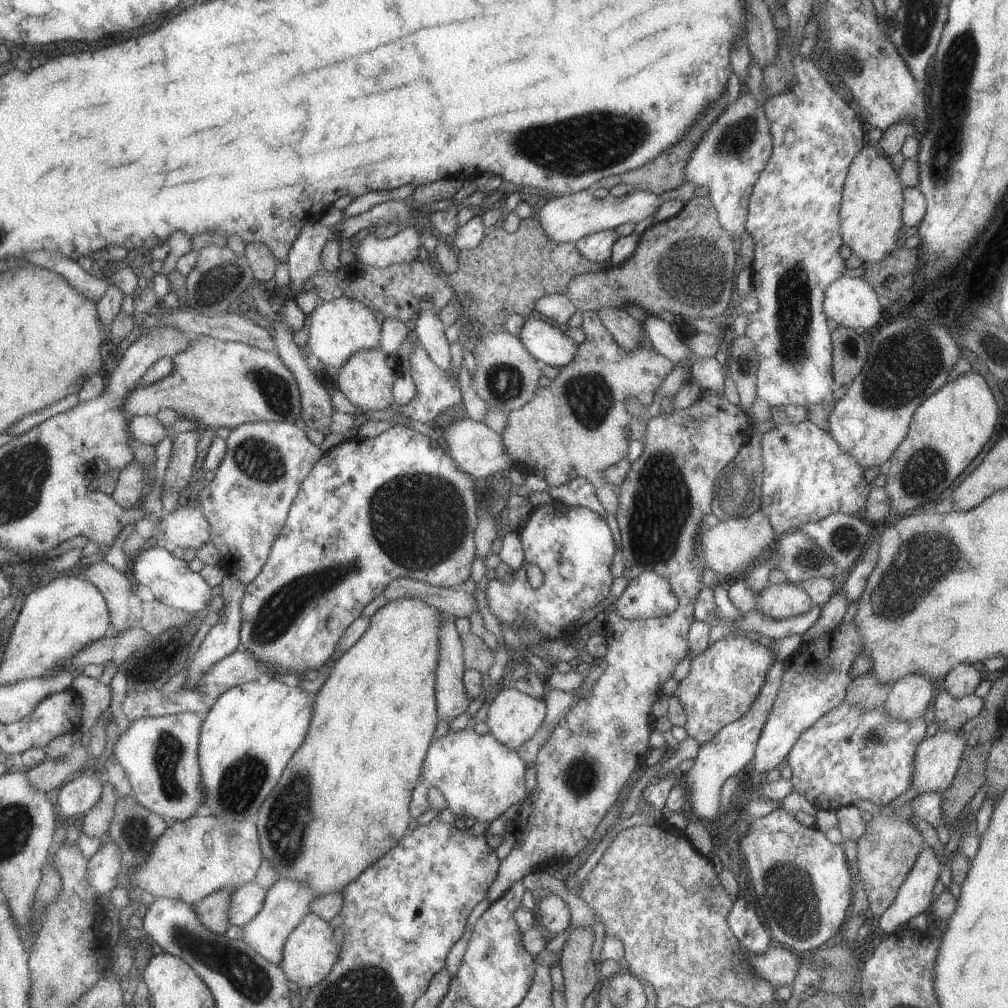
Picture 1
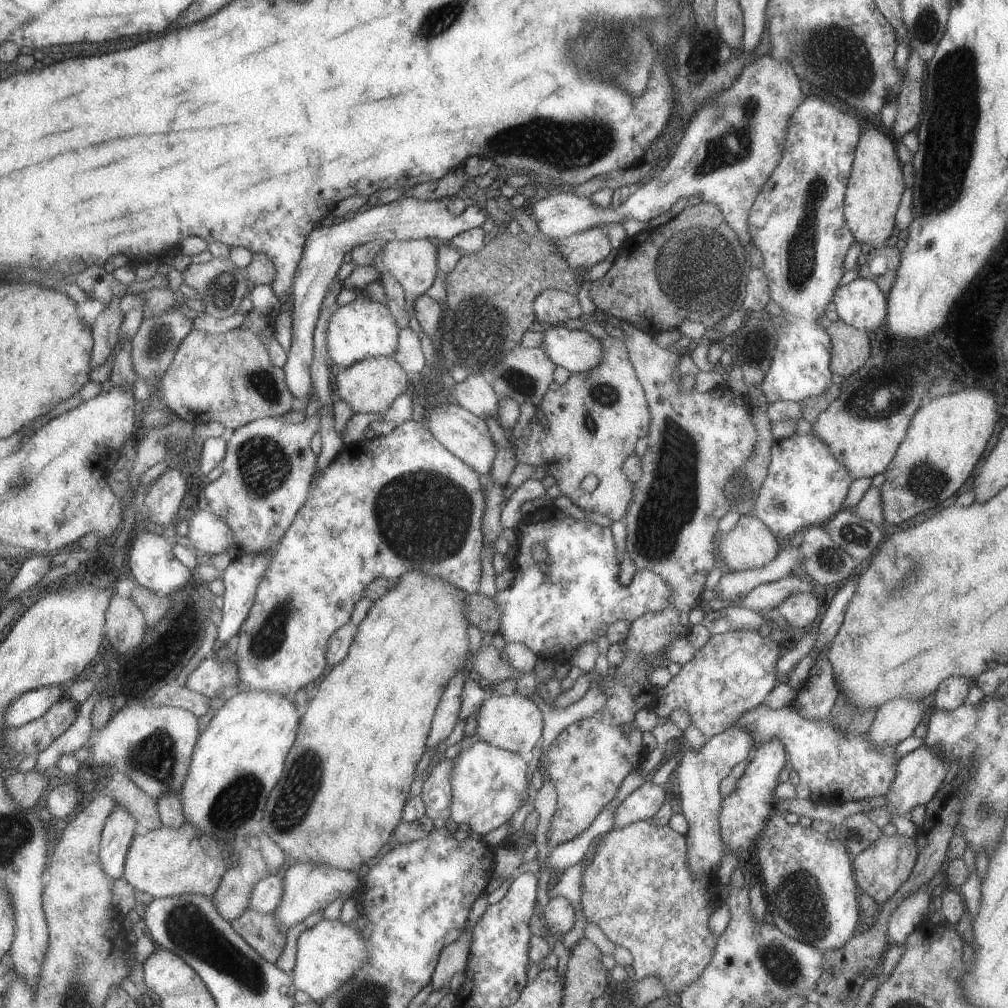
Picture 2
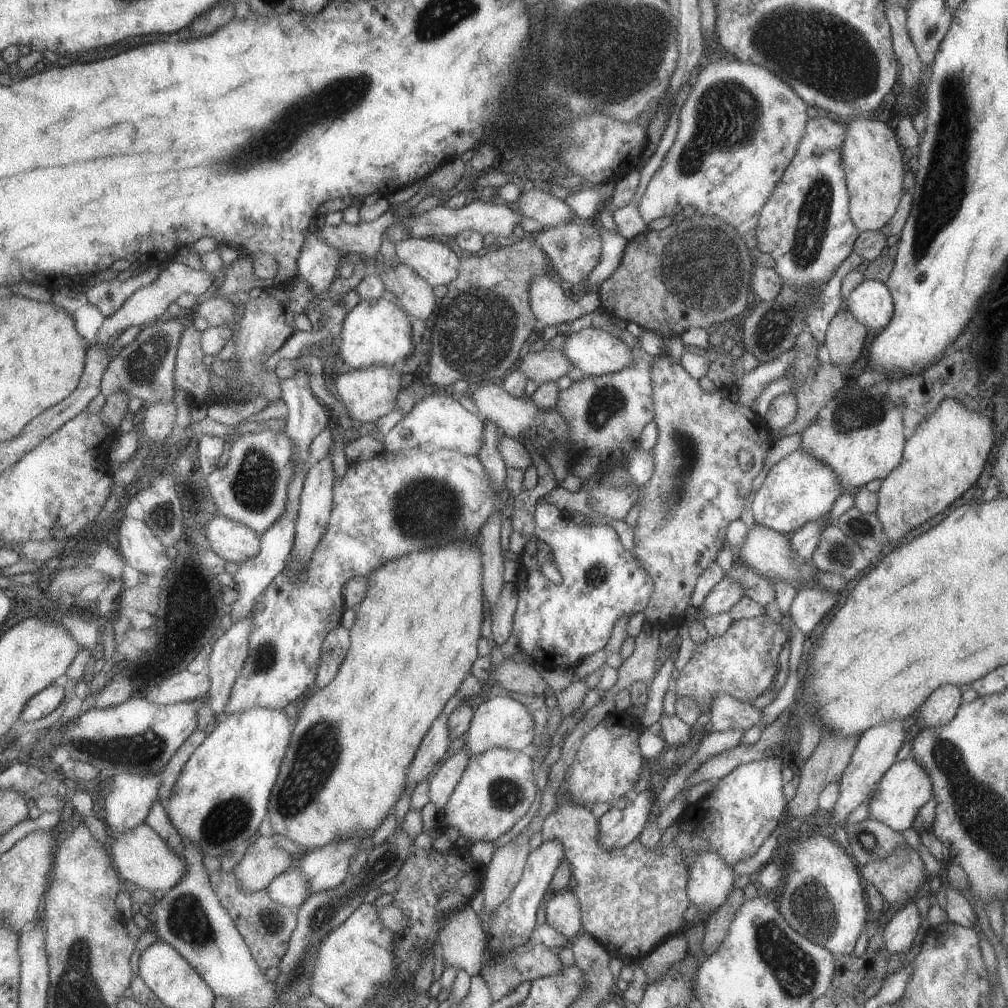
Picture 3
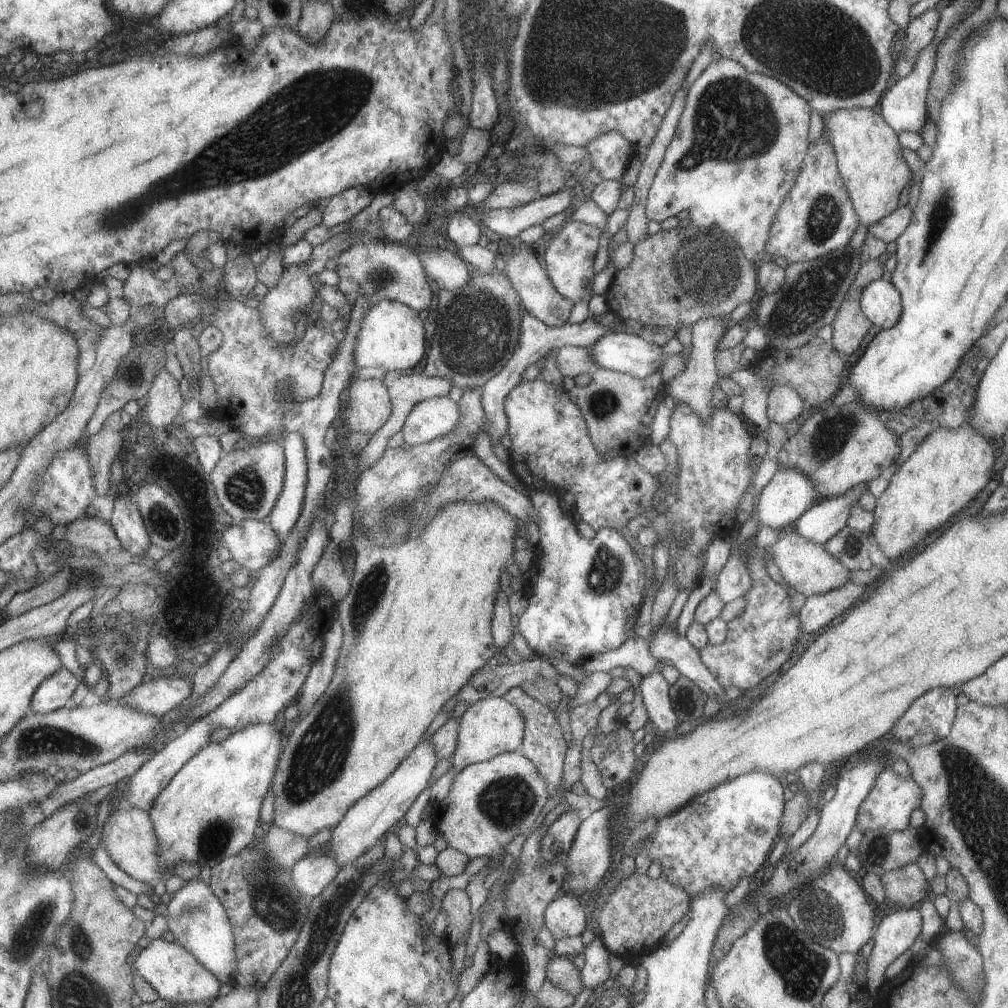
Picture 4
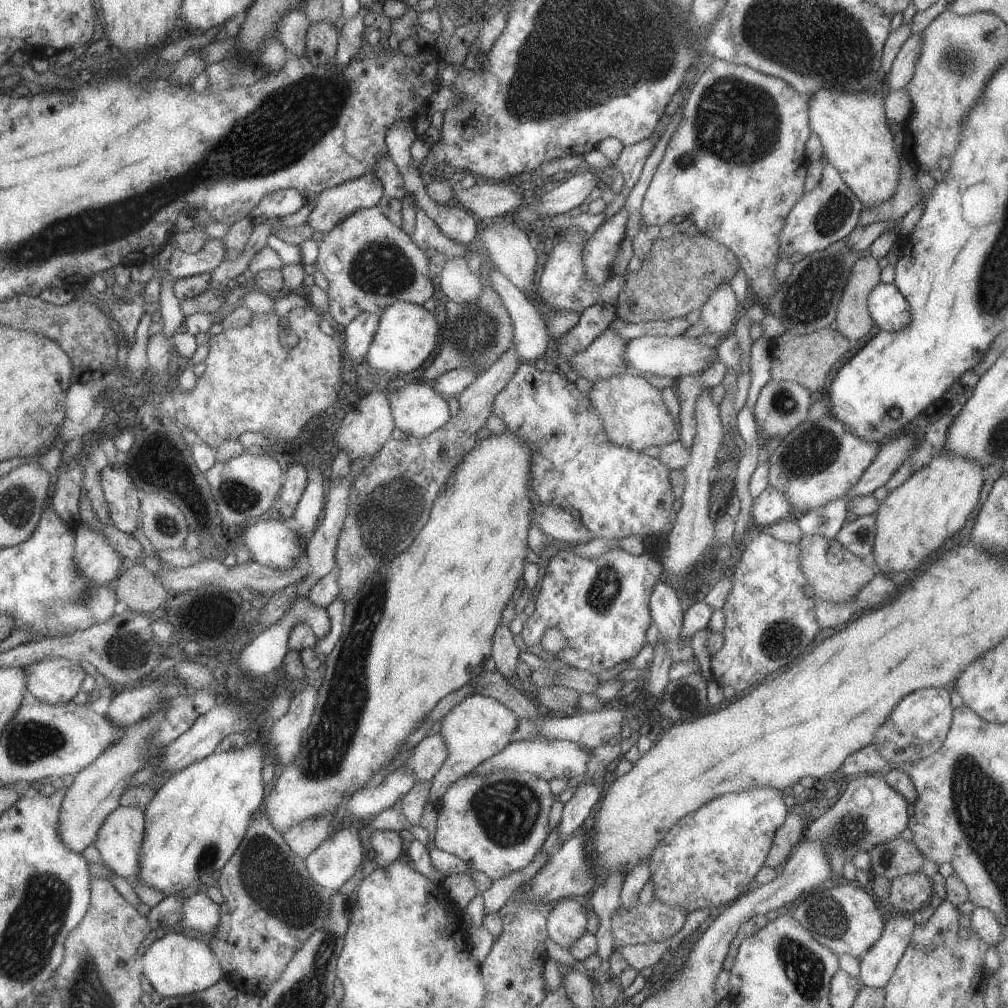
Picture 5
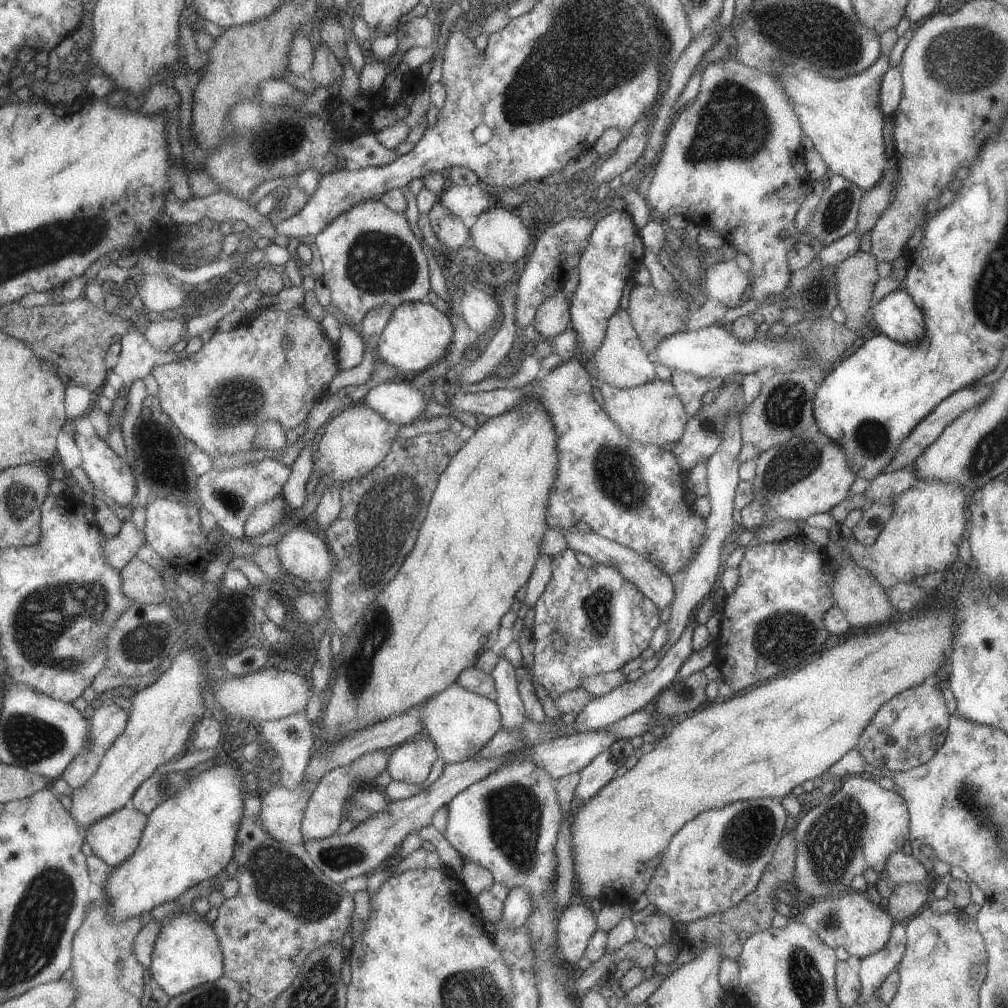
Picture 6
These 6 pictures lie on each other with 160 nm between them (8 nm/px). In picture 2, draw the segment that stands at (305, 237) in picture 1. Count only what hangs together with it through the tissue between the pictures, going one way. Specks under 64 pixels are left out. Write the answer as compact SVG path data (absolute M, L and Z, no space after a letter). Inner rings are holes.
M405 197L378 207L371 207L365 212L356 211L350 220L331 225L329 228L321 224L314 226L305 239L289 298L293 305L292 339L282 369L284 370L284 381L294 398L303 403L309 402L308 395L311 391L309 364L313 360L313 328L321 309L321 300L329 291L327 286L335 278L346 252L351 252L355 246L365 244L375 238L385 243L415 239L430 239L436 243L448 243L457 234L480 227L485 219L485 210L477 206L465 207L461 214L453 216L440 200L422 201L413 197Z

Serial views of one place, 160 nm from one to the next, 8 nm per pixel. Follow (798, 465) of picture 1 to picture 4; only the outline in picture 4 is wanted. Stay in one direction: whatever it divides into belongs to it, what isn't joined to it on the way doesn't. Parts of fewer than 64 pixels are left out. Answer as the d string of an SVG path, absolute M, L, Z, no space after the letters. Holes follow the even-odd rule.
M777 469L769 482L759 491L753 508L753 517L758 524L774 529L791 529L805 509L809 508L810 502L819 497L812 483L800 472L793 469Z

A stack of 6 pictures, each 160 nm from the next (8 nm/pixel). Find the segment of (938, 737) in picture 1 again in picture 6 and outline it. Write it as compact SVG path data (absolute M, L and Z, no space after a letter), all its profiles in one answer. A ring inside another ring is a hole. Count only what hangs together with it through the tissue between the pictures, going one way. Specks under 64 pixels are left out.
M851 775L837 792L829 792L825 800L813 806L790 830L796 842L791 882L801 894L819 900L827 894L843 895L849 890L853 876L859 876L867 868L880 875L887 857L901 851L910 833L903 798L860 775Z

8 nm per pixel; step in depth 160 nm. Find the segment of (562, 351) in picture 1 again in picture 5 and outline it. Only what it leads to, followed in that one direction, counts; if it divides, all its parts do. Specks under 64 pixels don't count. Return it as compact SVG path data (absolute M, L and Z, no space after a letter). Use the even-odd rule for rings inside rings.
M643 335L628 340L622 357L631 372L637 374L637 376L645 376L645 374L650 376L659 375L676 381L678 377L696 375L705 369L709 369L711 365L718 364L718 354L714 348L701 343L697 337Z

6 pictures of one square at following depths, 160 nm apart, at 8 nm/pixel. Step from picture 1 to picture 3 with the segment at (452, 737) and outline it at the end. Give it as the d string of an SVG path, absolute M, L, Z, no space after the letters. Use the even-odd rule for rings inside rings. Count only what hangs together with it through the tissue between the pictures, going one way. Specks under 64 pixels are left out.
M490 748L469 756L457 786L447 802L437 810L438 824L443 829L453 827L458 836L472 844L495 841L529 810L535 800L535 768L525 750Z

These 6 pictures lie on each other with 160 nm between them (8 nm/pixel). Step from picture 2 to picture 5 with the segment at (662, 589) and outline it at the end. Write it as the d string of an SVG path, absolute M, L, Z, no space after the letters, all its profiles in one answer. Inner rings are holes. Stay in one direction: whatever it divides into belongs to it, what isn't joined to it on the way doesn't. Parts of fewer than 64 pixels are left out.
M613 548L599 557L588 559L568 550L551 555L543 579L539 582L539 593L533 613L529 617L523 617L520 635L526 650L541 658L544 663L551 659L551 654L541 648L540 640L546 628L555 627L567 639L567 646L554 656L566 664L565 670L577 669L598 675L620 662L630 661L646 644L646 630L652 624L648 607L649 597L655 583L661 580L663 569L660 561L645 551L636 556Z

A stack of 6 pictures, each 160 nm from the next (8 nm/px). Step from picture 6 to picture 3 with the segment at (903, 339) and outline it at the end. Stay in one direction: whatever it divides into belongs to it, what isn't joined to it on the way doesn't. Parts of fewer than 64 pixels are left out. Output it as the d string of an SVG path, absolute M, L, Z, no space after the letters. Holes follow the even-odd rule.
M864 280L849 294L845 306L852 317L869 328L885 328L893 314L893 301L886 283Z

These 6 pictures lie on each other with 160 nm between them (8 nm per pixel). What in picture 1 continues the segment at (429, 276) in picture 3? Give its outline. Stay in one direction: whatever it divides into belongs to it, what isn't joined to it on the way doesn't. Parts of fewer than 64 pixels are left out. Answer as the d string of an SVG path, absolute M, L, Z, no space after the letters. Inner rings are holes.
M408 226L390 238L379 240L368 233L363 240L356 242L357 260L377 268L389 265L402 265L417 259L417 250L421 246L419 229Z

